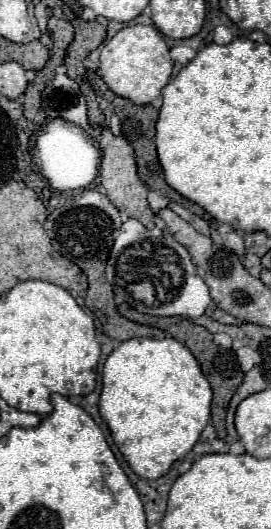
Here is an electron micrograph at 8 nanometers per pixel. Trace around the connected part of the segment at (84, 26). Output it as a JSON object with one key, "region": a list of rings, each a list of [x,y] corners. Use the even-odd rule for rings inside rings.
{"region":[[[81,17],[73,19],[73,27],[75,39],[67,49],[65,67],[71,79],[81,79],[81,75],[85,73],[83,61],[95,47],[99,47],[105,41],[105,27],[97,21],[83,21]]]}

